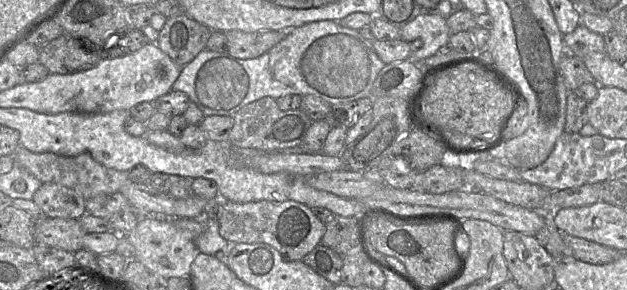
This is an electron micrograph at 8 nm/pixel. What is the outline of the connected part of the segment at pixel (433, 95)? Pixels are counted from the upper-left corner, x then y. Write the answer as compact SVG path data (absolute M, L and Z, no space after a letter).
M464 63L439 73L415 107L419 125L439 134L457 150L493 142L514 109L510 92L474 63Z

